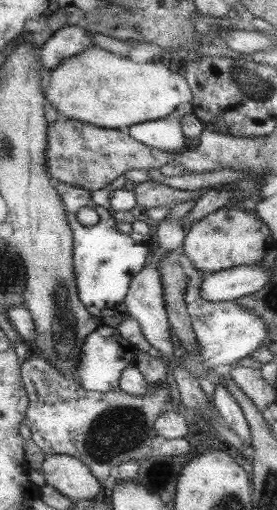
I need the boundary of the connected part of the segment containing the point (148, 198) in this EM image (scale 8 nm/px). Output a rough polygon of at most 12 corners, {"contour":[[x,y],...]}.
{"contour":[[158,181],[138,183],[138,206],[150,209],[198,200],[185,191]]}

